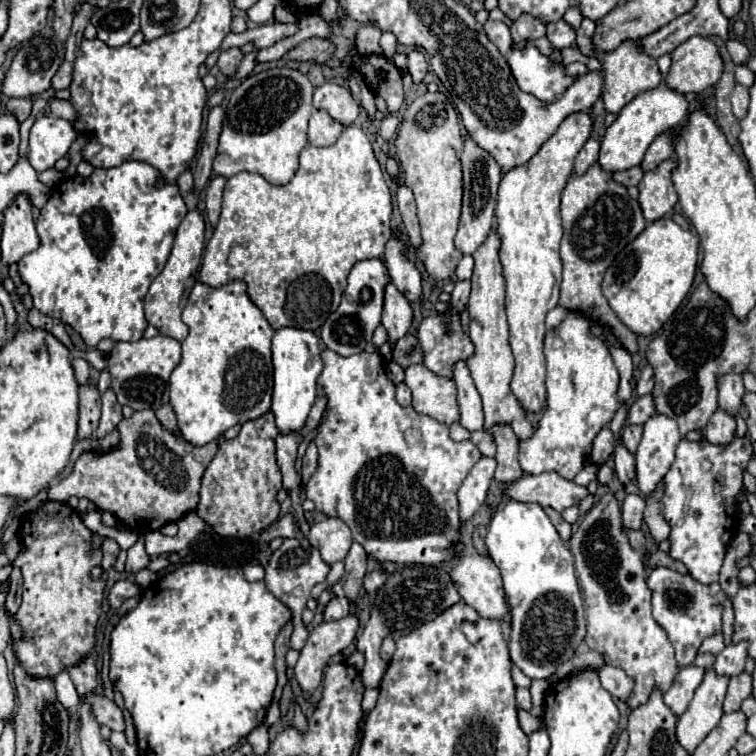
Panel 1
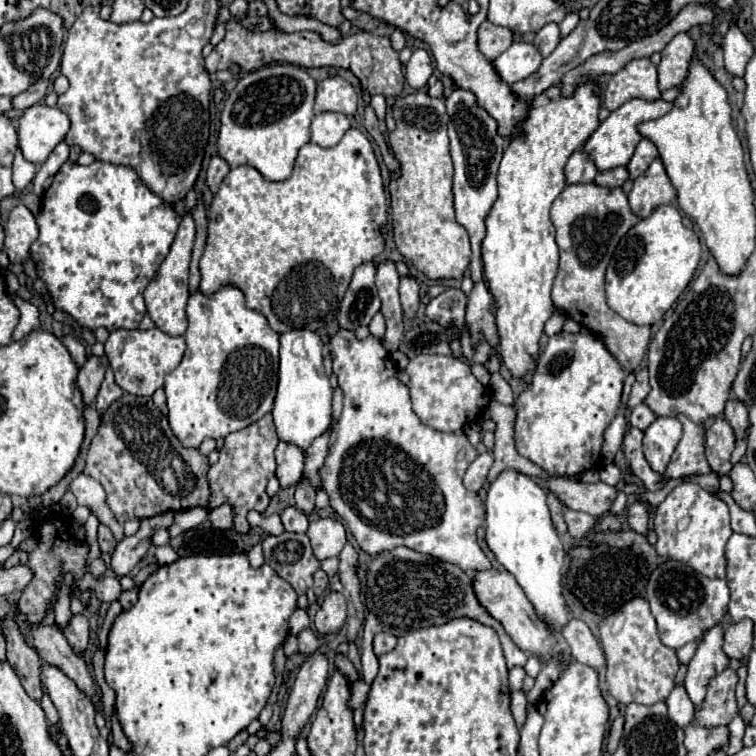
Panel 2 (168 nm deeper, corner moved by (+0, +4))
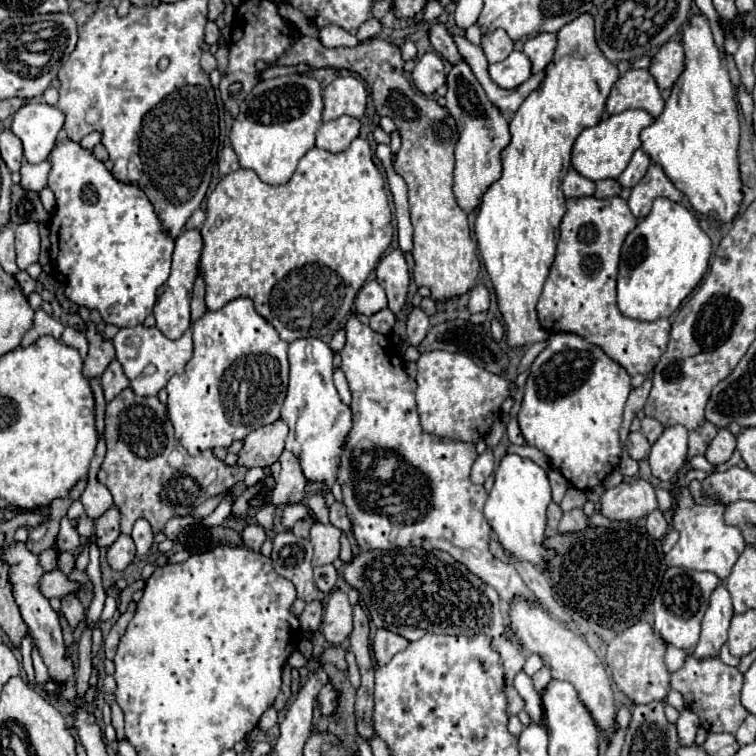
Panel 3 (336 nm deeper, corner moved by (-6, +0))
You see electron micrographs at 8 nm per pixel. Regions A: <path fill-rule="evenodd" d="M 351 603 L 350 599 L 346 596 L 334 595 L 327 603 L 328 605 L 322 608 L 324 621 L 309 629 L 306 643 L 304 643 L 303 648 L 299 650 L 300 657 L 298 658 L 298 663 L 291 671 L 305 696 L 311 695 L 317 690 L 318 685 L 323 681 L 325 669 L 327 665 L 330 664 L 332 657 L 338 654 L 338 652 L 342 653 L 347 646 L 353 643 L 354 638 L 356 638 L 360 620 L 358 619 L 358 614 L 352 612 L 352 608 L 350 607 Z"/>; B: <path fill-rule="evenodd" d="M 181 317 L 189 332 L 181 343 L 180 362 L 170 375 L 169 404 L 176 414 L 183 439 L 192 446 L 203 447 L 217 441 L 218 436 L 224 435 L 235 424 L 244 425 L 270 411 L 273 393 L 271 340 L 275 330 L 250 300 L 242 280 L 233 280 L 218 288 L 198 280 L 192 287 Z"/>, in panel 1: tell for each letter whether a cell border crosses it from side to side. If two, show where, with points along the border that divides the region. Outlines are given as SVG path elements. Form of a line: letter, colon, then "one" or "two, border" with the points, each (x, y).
A: two, border (351, 611), (340, 619), (324, 621)
B: one

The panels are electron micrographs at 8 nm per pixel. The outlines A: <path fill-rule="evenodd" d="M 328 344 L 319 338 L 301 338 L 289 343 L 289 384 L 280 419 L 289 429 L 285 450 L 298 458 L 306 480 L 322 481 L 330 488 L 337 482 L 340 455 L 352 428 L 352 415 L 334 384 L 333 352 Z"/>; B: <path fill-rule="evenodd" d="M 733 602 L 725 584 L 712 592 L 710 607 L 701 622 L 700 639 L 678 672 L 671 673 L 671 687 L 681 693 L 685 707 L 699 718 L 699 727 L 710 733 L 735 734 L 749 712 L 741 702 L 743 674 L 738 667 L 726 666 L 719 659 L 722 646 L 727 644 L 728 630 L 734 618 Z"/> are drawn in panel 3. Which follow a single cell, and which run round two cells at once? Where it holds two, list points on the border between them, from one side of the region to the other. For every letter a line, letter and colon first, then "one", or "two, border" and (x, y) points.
A: one
B: two, border (692, 652), (697, 659), (718, 658)

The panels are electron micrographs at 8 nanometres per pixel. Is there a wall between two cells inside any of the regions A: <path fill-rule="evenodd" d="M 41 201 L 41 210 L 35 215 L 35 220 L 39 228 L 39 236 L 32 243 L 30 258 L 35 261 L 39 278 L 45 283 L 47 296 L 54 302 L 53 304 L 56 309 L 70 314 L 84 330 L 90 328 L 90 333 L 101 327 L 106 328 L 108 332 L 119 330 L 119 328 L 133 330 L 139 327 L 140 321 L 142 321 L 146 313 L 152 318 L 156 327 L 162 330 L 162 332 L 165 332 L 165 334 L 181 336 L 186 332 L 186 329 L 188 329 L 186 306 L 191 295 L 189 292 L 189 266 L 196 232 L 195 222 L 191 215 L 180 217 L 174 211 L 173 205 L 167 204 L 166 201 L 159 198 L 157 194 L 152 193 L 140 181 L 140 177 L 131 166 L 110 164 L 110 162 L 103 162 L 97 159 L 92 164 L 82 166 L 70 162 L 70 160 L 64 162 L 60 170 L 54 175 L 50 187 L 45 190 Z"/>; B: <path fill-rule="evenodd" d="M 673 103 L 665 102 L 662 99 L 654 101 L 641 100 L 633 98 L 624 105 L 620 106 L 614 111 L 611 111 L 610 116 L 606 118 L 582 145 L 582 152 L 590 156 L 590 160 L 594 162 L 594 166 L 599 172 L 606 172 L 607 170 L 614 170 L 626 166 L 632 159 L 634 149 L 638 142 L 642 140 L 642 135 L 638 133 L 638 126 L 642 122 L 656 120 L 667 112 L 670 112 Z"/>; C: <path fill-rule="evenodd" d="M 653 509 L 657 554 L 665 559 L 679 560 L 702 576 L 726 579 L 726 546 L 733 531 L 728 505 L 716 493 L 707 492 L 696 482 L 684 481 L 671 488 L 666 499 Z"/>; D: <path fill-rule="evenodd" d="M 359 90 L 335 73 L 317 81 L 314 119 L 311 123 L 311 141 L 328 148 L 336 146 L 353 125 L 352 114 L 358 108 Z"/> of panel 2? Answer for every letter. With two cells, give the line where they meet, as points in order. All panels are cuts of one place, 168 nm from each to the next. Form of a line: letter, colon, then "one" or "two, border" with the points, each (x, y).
A: two, border (181, 217), (173, 240), (169, 245), (168, 253), (142, 292), (147, 312)
B: one
C: one
D: two, border (315, 115), (323, 111), (338, 111), (351, 118)

